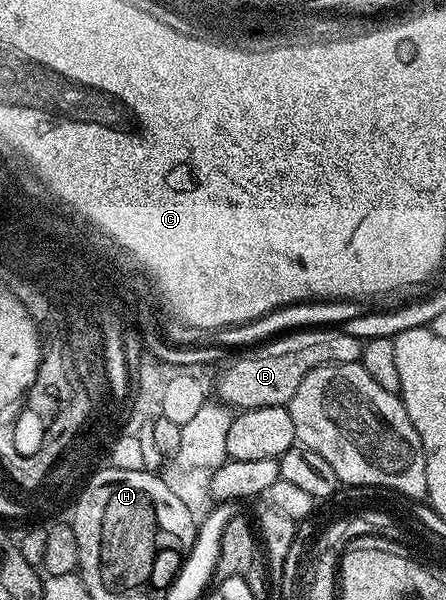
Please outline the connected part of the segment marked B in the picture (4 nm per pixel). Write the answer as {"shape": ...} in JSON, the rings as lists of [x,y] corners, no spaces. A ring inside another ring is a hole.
{"shape":[[[307,328],[283,333],[281,336],[246,352],[251,352],[251,354],[236,359],[223,372],[222,379],[218,382],[219,396],[217,397],[226,406],[237,408],[239,411],[255,410],[265,406],[286,406],[292,400],[296,388],[300,388],[300,380],[304,380],[304,376],[308,376],[308,372],[312,372],[312,368],[329,366],[332,362],[339,362],[340,364],[361,362],[363,345],[363,339],[352,336],[348,332],[341,330],[341,328]]]}

